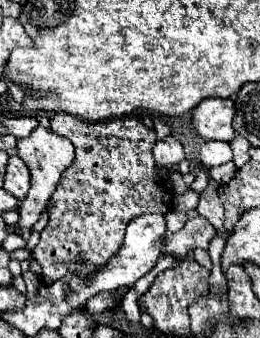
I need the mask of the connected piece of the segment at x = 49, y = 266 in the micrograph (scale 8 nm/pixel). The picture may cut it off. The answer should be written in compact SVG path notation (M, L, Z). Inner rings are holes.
M55 113L51 117L51 127L55 135L67 137L75 145L75 161L69 169L65 169L57 191L51 197L49 203L49 223L41 231L39 245L33 249L35 259L43 267L41 279L45 283L53 283L61 279L65 273L77 273L81 277L91 275L93 271L101 269L109 257L117 253L117 249L123 245L125 227L127 223L142 214L165 214L172 207L173 193L167 189L165 183L157 183L155 173L155 161L151 155L151 149L155 145L155 129L145 127L145 123L139 119L139 115L129 117L117 117L109 121L83 121L73 115Z

